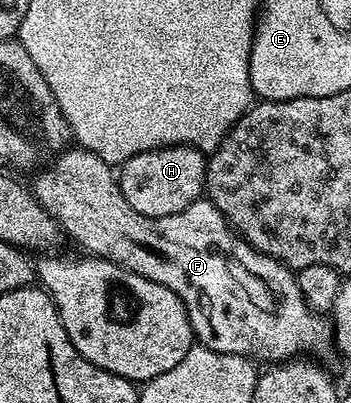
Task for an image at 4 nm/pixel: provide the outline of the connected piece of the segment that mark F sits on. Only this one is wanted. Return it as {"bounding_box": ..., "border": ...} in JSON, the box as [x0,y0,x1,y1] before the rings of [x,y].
{"bounding_box":[30,145,333,365],"border":[[[79,145],[73,146],[71,149],[61,151],[45,167],[48,168],[33,183],[30,183],[30,190],[35,195],[37,202],[42,205],[42,209],[46,209],[46,213],[50,213],[50,217],[60,224],[61,232],[67,238],[69,235],[78,246],[86,247],[89,256],[98,259],[109,259],[111,263],[117,263],[119,267],[125,267],[127,271],[138,273],[150,281],[158,281],[158,285],[166,285],[166,289],[170,289],[170,293],[177,295],[182,301],[182,305],[186,305],[186,313],[190,317],[192,333],[195,342],[199,346],[209,347],[218,353],[245,355],[250,360],[259,361],[261,364],[264,362],[264,365],[275,365],[291,361],[297,357],[324,355],[328,350],[333,350],[333,324],[321,312],[308,306],[304,291],[296,281],[296,271],[291,267],[287,267],[285,263],[281,263],[279,259],[274,258],[272,255],[263,255],[260,251],[255,251],[242,236],[237,235],[232,230],[227,217],[207,197],[196,199],[189,207],[182,209],[182,213],[170,213],[170,217],[146,217],[142,213],[138,213],[138,209],[131,207],[126,201],[126,197],[122,197],[122,189],[113,168],[106,161],[102,161],[102,157],[98,157],[92,151],[86,151]]]}

